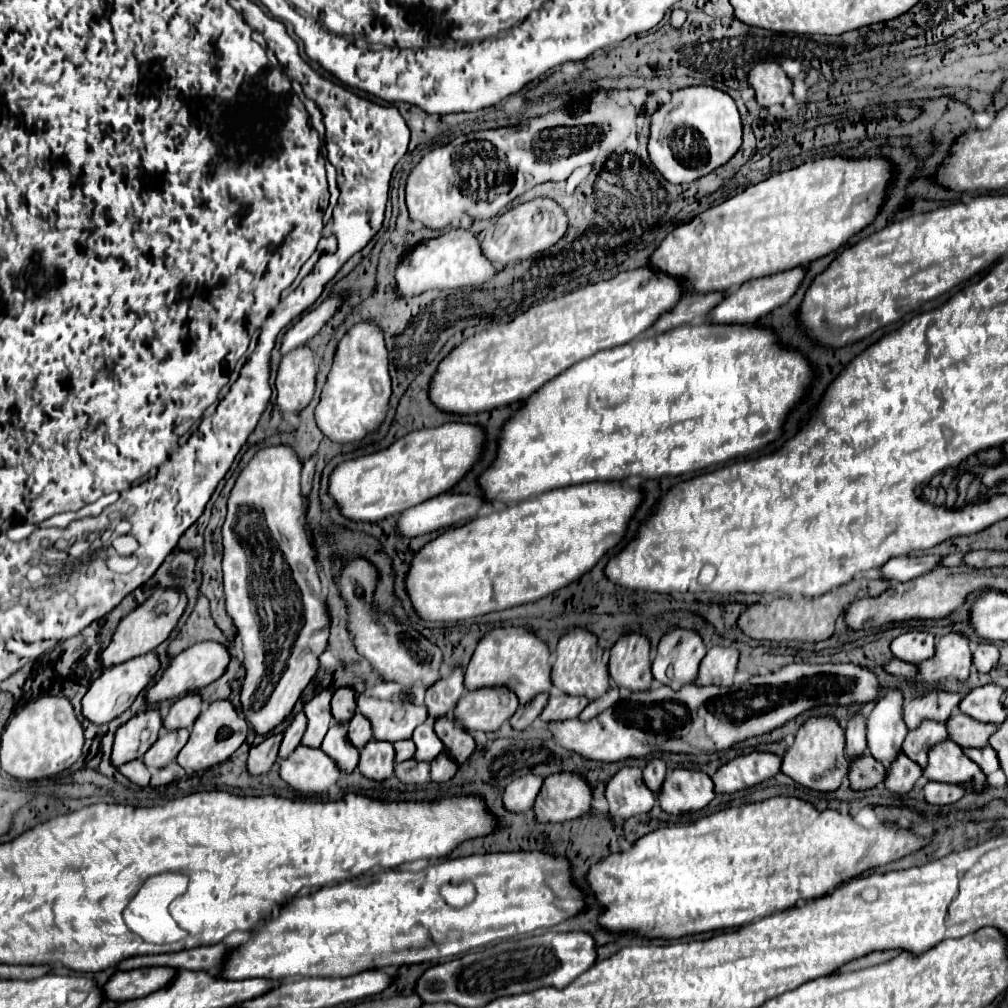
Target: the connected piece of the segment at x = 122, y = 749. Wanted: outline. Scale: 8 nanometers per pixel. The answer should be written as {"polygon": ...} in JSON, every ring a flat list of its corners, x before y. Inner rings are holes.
{"polygon":[[146,710,136,718,130,718,116,732,112,746,112,764,118,768,126,762,138,760,156,742,162,730,162,718,158,710]]}

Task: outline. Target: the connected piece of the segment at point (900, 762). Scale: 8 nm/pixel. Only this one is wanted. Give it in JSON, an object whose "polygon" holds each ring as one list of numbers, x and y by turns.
{"polygon":[[900,754,894,764,888,768,888,776,884,780,886,788,896,794,906,794,912,790,916,780,922,776,922,768,906,758,906,754]]}

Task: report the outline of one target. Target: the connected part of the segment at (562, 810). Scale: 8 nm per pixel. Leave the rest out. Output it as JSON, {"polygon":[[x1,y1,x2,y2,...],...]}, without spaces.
{"polygon":[[578,774,548,776,536,796,534,816,538,822,566,822,590,810,590,786]]}

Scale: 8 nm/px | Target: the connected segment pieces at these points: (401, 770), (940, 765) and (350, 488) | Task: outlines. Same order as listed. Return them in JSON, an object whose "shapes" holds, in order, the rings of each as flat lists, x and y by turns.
{"shapes":[[[406,760,396,764,394,768,396,778,404,784,422,784,430,776,430,764,428,762,418,762,418,760]],[[952,740,940,742,934,746,934,750,928,752,928,766,924,768,924,776,946,784,968,784,984,778,978,764,972,762]],[[448,422,438,428,422,428,384,450,338,464,330,474,328,494,344,518,354,522,380,522,448,492,480,458,482,446,484,430,480,426]]]}

